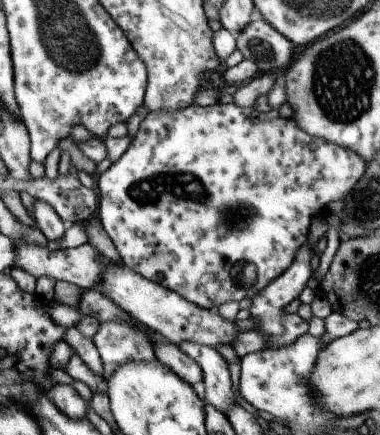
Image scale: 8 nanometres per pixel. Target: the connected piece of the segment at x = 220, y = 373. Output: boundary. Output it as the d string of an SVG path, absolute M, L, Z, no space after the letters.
M183 342L179 349L192 360L195 360L205 374L207 393L205 400L224 413L234 406L232 375L226 359L215 348L202 346L193 342Z

